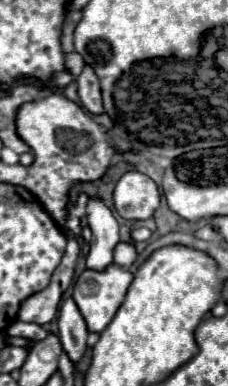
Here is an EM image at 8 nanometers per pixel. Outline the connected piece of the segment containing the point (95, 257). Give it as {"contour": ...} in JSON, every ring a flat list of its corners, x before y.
{"contour":[[88,197,86,219,88,227,92,229,90,253,86,257,86,265,90,269,104,269,112,263,112,249,116,241,120,241,118,221,114,219,112,211,100,197]]}

